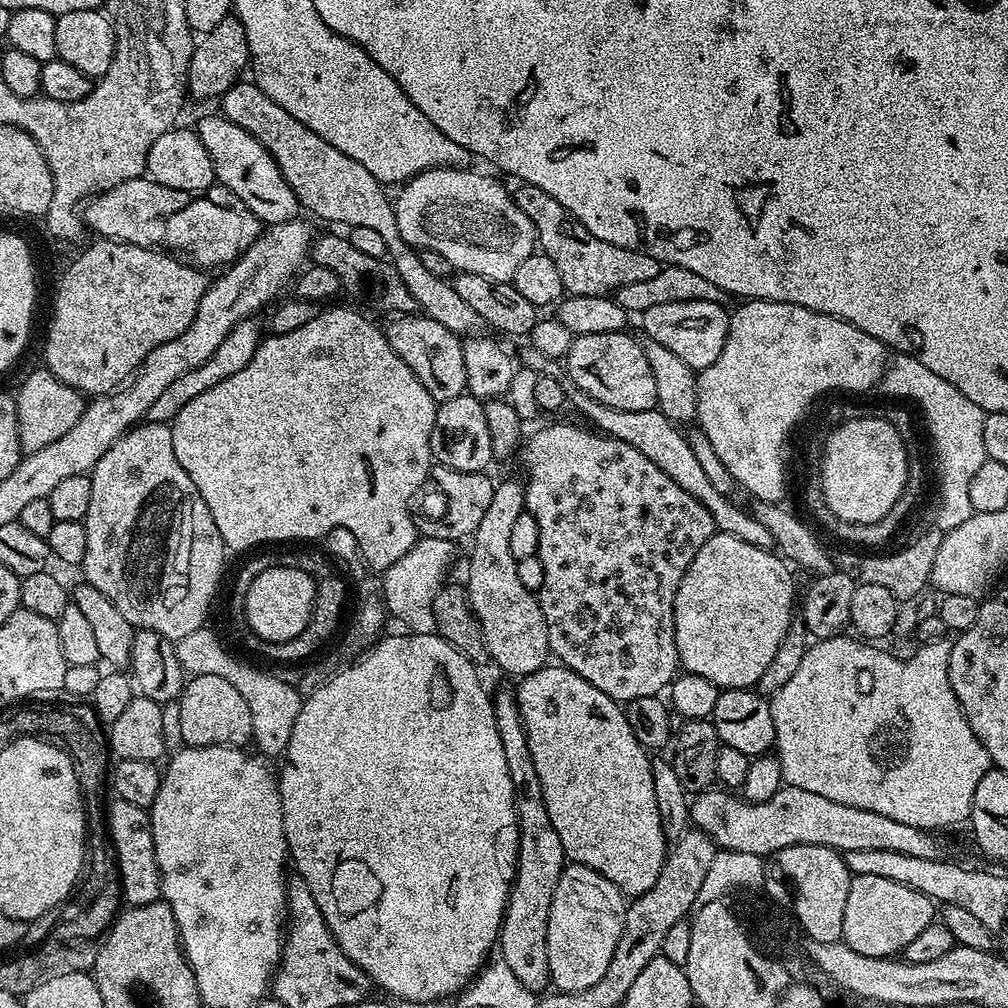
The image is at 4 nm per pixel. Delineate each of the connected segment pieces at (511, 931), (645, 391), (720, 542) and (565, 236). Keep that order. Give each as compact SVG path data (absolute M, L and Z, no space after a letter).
M515 691L495 693L492 705L498 738L502 738L502 750L506 766L510 770L510 782L514 786L516 824L520 828L516 876L512 880L504 921L500 927L498 956L506 966L510 966L510 971L518 978L518 982L522 982L522 986L526 986L526 990L540 994L550 984L546 930L550 918L550 902L554 899L554 886L558 886L558 878L562 878L566 857L558 838L558 830L554 830L554 822L550 822L550 814L546 814L538 770L534 770L534 758L530 754L530 742L526 742L526 730L522 714L518 710Z
M627 331L614 334L582 334L573 336L566 357L567 379L590 398L618 410L650 410L656 407L654 370L646 362L644 345L628 336Z
M725 532L713 534L702 546L702 550L698 550L698 554L694 554L694 562L690 562L686 574L682 574L682 582L678 586L678 594L672 603L674 606L674 642L678 650L680 668L684 672L698 674L698 678L707 678L708 681L717 684L721 690L726 688L751 689L753 686L759 685L766 666L770 666L774 654L778 654L778 646L782 646L782 638L786 638L786 630L794 619L792 599L796 596L796 584L792 581L791 570L793 571L775 551L759 548L758 546L750 546L750 542L742 542L742 538L734 538Z
M521 183L520 189L515 189L514 199L518 210L526 214L526 218L532 220L532 225L536 228L536 242L539 251L543 252L550 262L554 262L554 267L558 270L558 275L562 278L562 286L569 296L581 296L582 294L594 294L595 296L612 296L622 286L630 286L633 282L646 282L658 274L661 263L650 254L638 250L626 250L622 246L614 246L614 242L602 242L602 238L594 238L586 226L582 226L578 221L573 220L572 215L558 202L558 198L550 198L546 190L538 190L538 186Z

